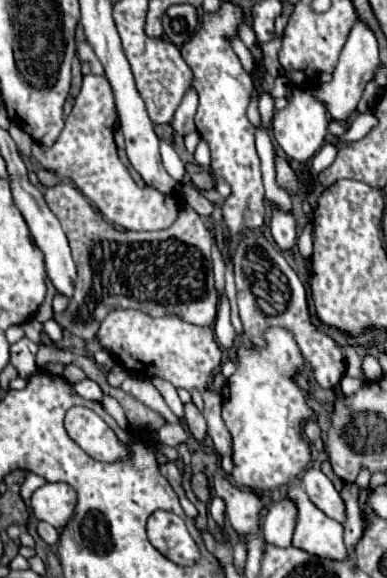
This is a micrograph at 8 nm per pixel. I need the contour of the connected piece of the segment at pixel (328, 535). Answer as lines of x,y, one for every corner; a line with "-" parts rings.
297,479
291,481
287,497
291,497
299,509
293,545
323,559
345,561
349,557
349,551
343,543
343,525
331,521
311,503

